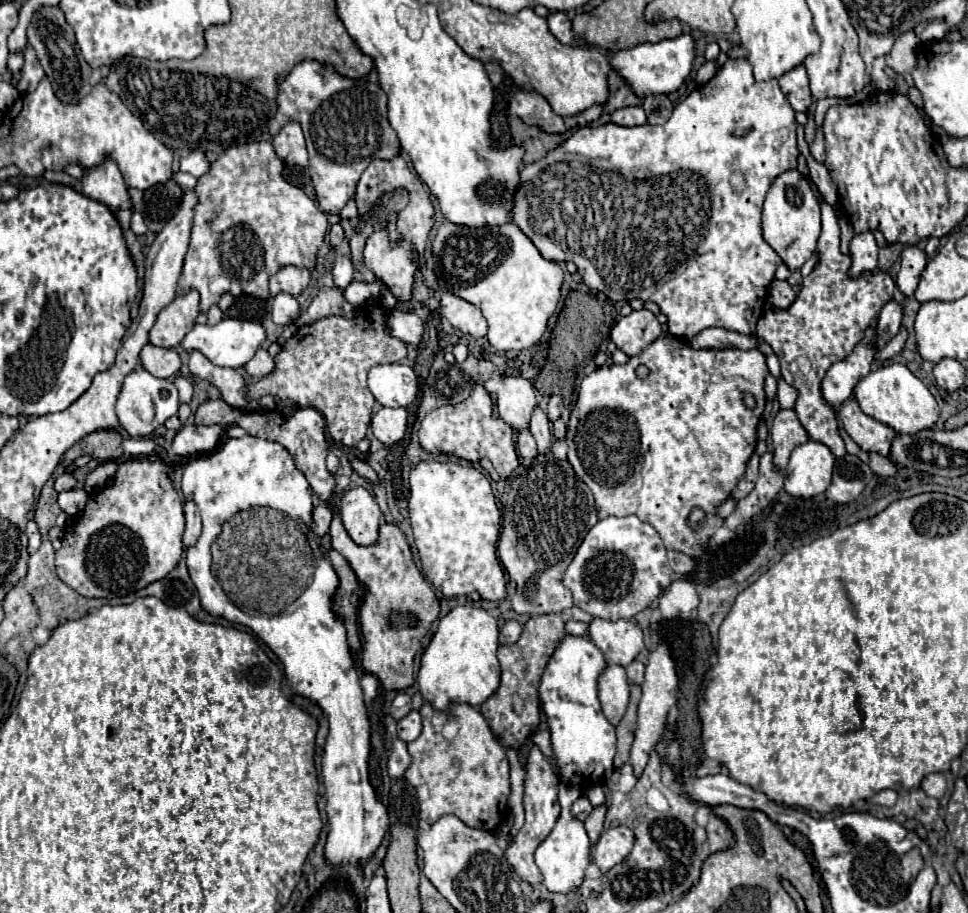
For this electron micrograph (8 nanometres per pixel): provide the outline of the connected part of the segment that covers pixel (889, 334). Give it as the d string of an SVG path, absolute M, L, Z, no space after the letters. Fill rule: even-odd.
M896 299L888 301L882 307L882 311L878 315L878 337L876 337L876 347L878 349L882 349L900 331L902 317L904 317L904 307Z

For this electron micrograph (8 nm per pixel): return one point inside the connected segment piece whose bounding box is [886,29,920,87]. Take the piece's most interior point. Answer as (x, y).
(902, 59)

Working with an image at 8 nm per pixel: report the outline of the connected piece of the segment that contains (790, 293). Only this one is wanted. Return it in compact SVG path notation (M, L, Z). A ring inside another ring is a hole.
M776 279L772 281L768 303L774 309L788 309L788 305L792 305L794 299L796 299L796 291L788 285L788 281L776 281Z

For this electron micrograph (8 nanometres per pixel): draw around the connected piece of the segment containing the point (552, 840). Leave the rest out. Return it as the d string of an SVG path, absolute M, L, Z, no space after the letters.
M564 783L560 785L560 793L558 793L558 799L560 799L560 805L562 805L560 819L554 825L552 833L538 845L538 849L534 853L536 865L544 875L542 883L550 893L572 893L572 891L576 891L582 885L584 873L590 865L592 843L588 839L588 833L586 833L584 825L570 815L570 805L580 797L580 793L582 791L578 787L570 787L570 785L564 785Z

